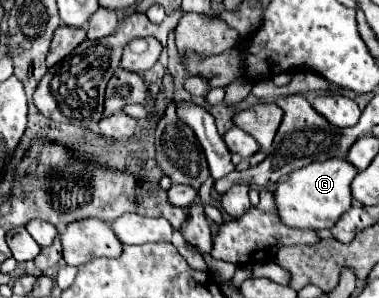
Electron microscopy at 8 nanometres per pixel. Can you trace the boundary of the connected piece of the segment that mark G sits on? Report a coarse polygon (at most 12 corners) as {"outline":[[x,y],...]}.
{"outline":[[313,162],[277,184],[279,216],[331,228],[351,208],[355,166]]}

